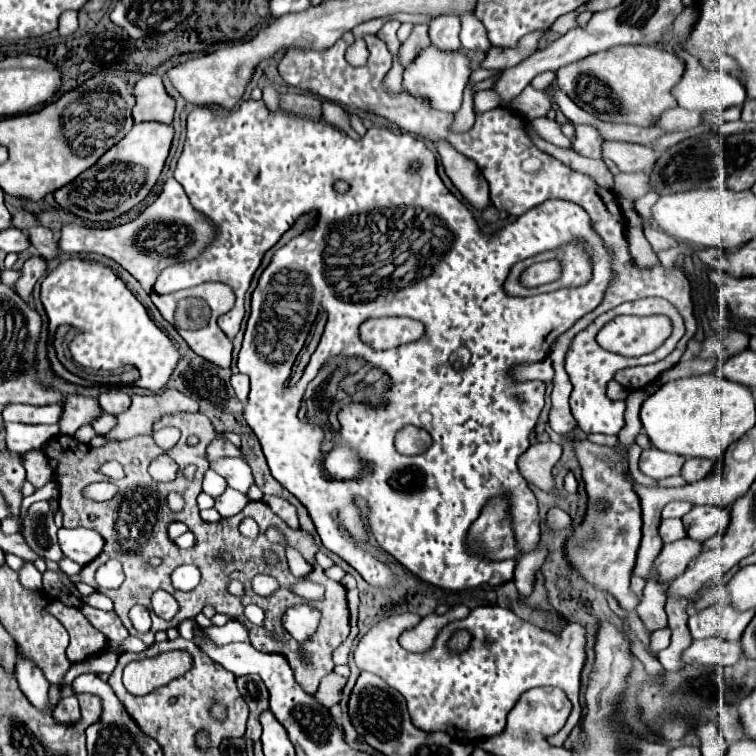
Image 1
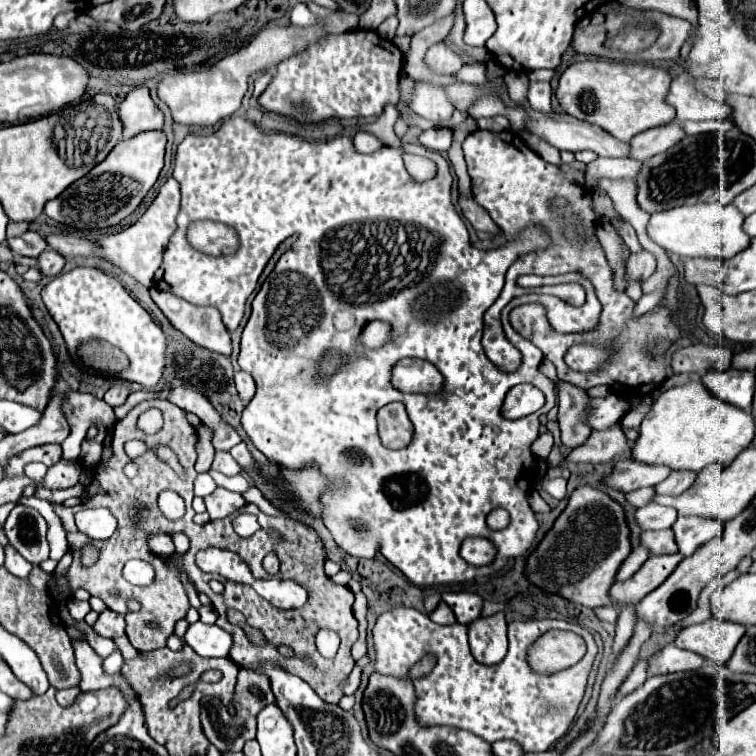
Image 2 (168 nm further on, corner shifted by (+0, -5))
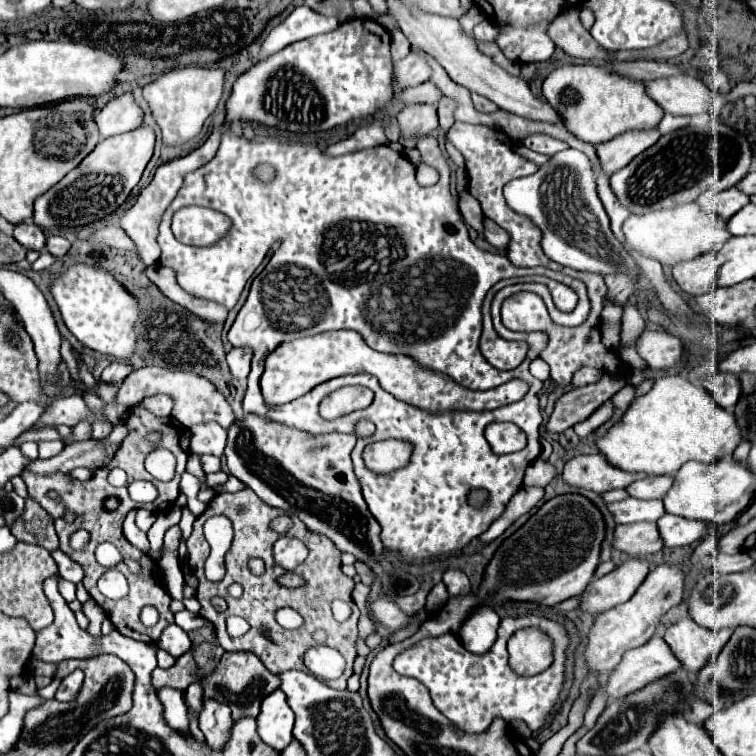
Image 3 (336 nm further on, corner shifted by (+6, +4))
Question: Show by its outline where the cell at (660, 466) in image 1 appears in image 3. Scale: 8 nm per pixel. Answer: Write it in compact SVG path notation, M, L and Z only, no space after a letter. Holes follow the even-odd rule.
M577 455L565 463L563 479L565 483L581 489L591 489L595 493L605 493L611 489L629 487L633 481L643 479L645 473L629 473L609 465L609 461L599 455Z

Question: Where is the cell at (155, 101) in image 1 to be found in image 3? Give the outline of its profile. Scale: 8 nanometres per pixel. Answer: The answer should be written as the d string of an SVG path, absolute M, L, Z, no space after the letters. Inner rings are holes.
M123 93L113 97L101 111L95 113L95 123L101 137L111 137L117 133L133 131L143 123L143 109L137 105L133 93Z

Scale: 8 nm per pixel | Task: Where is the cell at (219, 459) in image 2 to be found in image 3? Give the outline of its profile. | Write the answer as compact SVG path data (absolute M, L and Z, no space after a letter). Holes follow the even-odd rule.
M203 423L191 429L191 451L197 455L223 457L227 431L217 423Z

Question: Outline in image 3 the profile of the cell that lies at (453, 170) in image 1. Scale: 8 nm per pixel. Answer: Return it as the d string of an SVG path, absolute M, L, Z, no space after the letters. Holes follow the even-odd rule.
M483 217L483 235L485 235L485 239L487 239L491 245L495 245L495 247L499 247L499 249L507 247L509 235L507 235L497 223L493 223L493 221L487 219L487 217Z

